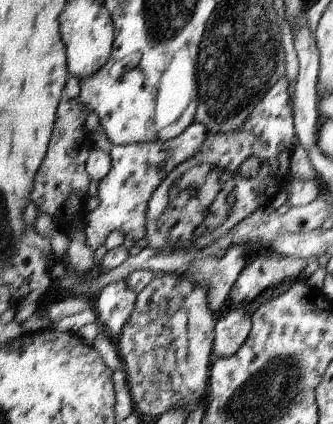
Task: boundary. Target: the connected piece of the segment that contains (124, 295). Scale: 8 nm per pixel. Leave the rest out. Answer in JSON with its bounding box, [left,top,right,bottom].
[96,280,138,342]

